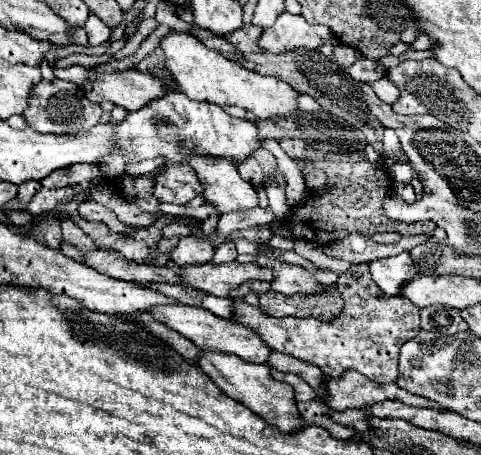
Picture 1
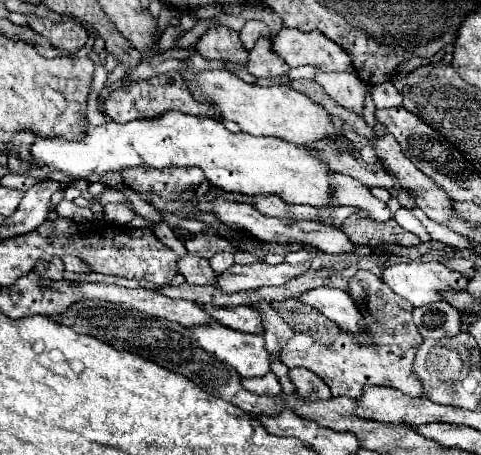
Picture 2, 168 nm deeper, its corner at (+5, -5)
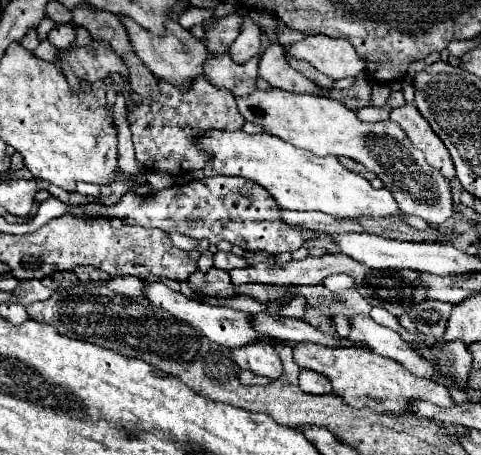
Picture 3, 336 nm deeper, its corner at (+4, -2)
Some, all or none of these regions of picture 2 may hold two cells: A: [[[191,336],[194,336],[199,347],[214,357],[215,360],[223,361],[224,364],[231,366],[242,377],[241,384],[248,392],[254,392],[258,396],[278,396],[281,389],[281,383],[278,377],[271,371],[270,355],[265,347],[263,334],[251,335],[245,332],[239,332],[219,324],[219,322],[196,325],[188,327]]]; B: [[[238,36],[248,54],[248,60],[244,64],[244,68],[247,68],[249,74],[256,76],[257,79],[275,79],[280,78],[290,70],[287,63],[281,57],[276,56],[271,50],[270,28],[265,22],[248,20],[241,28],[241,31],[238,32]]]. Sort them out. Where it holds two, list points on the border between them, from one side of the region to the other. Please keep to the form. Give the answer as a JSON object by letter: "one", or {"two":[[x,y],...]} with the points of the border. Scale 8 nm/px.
{"A":{"two":[[270,371],[263,375],[242,378]]},"B":{"two":[[269,37],[262,36],[252,47],[246,50]]}}

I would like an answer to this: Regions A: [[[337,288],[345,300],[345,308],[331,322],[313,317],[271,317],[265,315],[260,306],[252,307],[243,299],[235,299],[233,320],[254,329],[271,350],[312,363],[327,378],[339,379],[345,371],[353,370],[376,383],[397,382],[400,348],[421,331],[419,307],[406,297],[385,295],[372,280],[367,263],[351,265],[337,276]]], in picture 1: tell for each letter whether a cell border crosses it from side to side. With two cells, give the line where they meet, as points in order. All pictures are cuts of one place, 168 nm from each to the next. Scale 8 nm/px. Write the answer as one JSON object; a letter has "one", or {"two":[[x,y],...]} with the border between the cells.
{"A":"one"}

